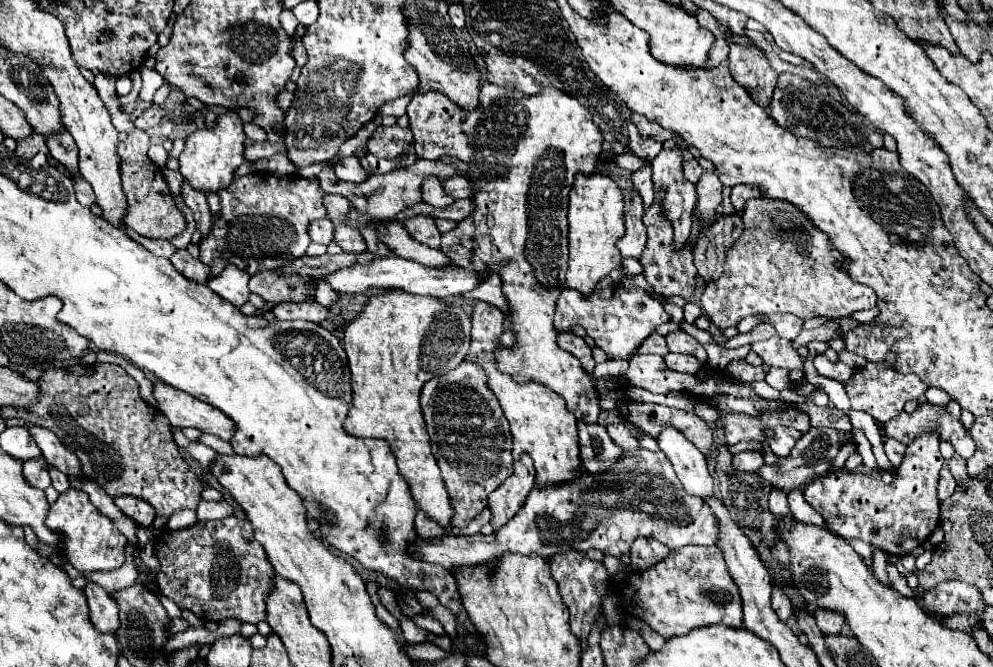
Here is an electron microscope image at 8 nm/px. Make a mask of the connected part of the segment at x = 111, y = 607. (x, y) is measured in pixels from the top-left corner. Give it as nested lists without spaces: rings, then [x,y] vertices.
[[[87,582],[83,588],[87,600],[89,600],[89,610],[91,610],[91,620],[99,620],[97,628],[101,632],[115,632],[119,628],[119,616],[117,616],[117,604],[115,600],[97,584]]]

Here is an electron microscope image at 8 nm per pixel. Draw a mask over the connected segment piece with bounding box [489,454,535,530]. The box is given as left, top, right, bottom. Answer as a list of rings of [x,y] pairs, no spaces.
[[[521,454],[519,460],[515,460],[511,476],[489,496],[489,508],[493,512],[491,524],[495,526],[495,530],[515,516],[515,512],[523,506],[533,484],[535,484],[533,460],[531,456]]]

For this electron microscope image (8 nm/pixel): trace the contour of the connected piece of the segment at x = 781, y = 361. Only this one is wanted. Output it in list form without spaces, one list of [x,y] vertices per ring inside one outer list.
[[[775,336],[775,338],[763,340],[763,342],[755,342],[755,344],[751,344],[751,350],[755,354],[759,354],[767,366],[779,366],[779,368],[787,368],[787,370],[803,368],[801,356],[791,346],[791,342],[785,338]]]

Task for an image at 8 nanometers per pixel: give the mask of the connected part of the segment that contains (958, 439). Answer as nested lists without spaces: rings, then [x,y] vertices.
[[[923,402],[913,414],[901,412],[885,424],[885,434],[903,444],[911,444],[919,434],[929,430],[935,430],[939,434],[939,440],[949,442],[961,458],[969,460],[975,454],[975,442],[971,434],[945,406]]]

